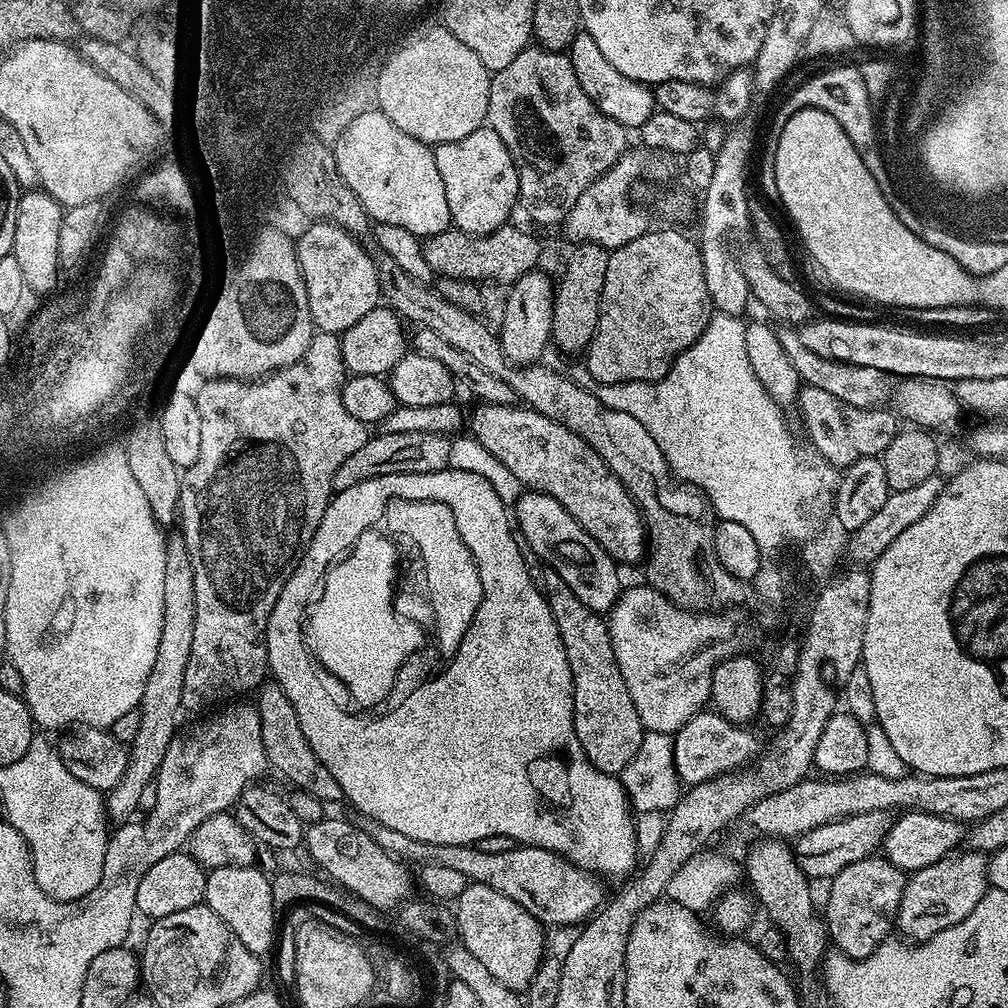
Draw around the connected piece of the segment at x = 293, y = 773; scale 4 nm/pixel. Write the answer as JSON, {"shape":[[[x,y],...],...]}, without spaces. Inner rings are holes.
{"shape":[[[268,682],[255,693],[254,707],[258,710],[258,722],[262,722],[262,746],[269,765],[277,768],[292,783],[293,789],[314,794],[314,798],[323,800],[325,805],[344,800],[342,786],[334,779],[334,774],[318,762],[318,754],[310,750],[310,742],[306,742],[306,734],[302,734],[302,725],[298,723],[298,714],[294,706],[290,706],[290,698],[275,682]],[[257,695],[257,696],[256,696]]]}

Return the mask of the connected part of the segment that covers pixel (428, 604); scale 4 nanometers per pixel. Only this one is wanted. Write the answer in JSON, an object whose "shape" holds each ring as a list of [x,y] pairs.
{"shape":[[[401,500],[400,550],[418,558],[412,572],[404,576],[404,614],[414,622],[416,630],[432,630],[444,646],[442,652],[454,652],[468,641],[468,634],[476,624],[482,603],[482,572],[474,572],[468,544],[456,524],[450,506],[433,500]]]}

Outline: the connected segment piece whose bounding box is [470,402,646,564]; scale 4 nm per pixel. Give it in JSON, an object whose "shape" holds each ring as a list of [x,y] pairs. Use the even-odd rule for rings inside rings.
{"shape":[[[475,405],[471,435],[518,478],[521,486],[552,496],[617,562],[632,564],[646,556],[646,529],[628,487],[578,434],[527,406]]]}

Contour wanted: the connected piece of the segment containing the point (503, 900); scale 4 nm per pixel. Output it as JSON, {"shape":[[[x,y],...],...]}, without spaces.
{"shape":[[[469,883],[464,893],[454,901],[454,915],[459,943],[463,944],[466,950],[470,950],[470,954],[474,954],[478,962],[484,963],[486,970],[490,970],[490,974],[494,974],[498,982],[505,984],[512,992],[523,993],[531,979],[534,978],[541,960],[546,956],[546,950],[544,950],[545,925],[535,920],[522,906],[518,906],[514,898],[506,898],[506,894],[498,894],[498,890],[485,884]]]}

